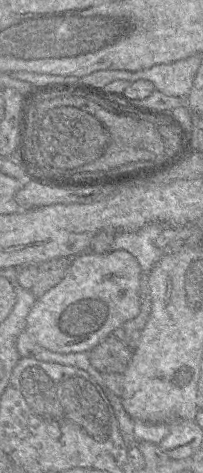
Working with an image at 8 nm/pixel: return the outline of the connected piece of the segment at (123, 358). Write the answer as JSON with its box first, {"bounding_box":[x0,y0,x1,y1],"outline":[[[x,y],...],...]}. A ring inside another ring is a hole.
{"bounding_box":[88,334,133,374],"outline":[[[111,334],[88,354],[92,366],[102,374],[123,374],[131,362],[133,350]]]}

